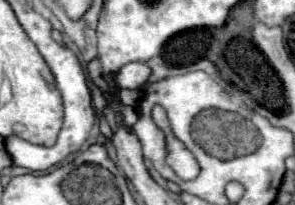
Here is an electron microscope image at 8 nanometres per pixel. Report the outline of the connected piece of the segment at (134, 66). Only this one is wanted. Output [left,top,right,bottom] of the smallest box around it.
[115,62,151,90]

